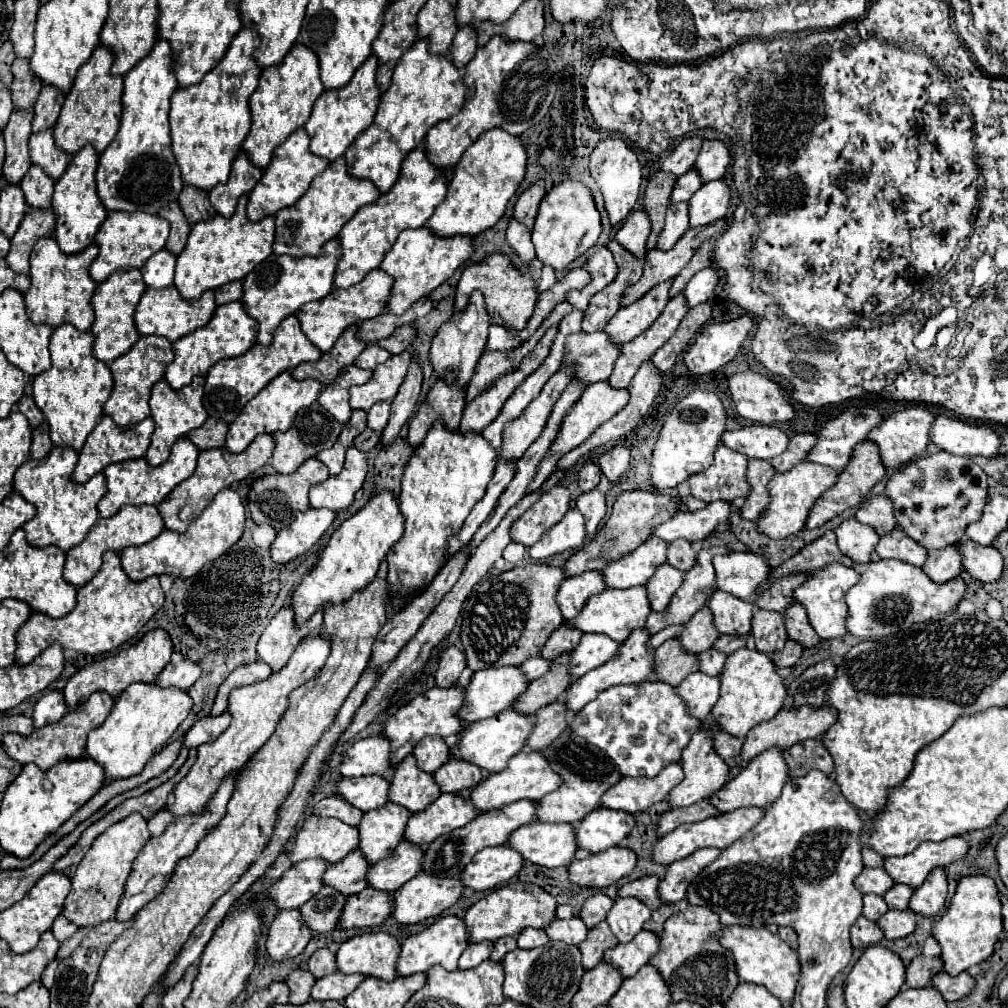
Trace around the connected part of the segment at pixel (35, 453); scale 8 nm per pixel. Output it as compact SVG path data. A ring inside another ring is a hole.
M44 423L42 427L34 429L32 433L32 447L30 447L30 459L42 459L50 453L52 441L48 437L48 425Z

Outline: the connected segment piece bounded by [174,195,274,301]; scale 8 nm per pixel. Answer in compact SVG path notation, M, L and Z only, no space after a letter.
M248 197L238 199L236 211L230 219L216 215L210 221L194 225L186 243L186 249L178 255L174 285L180 291L180 297L186 301L198 299L208 289L218 289L230 281L242 281L258 263L262 263L272 253L274 243L274 217L266 217L258 223L248 221L246 217Z

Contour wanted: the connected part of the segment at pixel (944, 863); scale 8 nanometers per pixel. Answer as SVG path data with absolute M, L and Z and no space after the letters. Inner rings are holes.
M950 837L944 841L926 841L914 853L906 857L888 857L884 869L896 883L906 883L912 889L924 883L926 875L934 867L948 867L952 861L962 859L968 853L968 843L964 837Z

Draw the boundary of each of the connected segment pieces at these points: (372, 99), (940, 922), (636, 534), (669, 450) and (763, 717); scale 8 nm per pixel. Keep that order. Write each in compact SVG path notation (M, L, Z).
M370 55L364 61L364 65L358 69L358 73L354 73L350 85L334 91L324 91L318 97L312 115L304 125L310 137L310 151L318 157L326 157L328 161L342 157L344 151L350 147L350 143L358 137L358 133L370 127L378 101L380 101L380 91L376 85L376 57Z
M984 875L962 877L948 909L932 925L932 935L942 947L940 957L944 961L946 973L958 975L992 955L994 943L998 941L998 935L1002 933L1000 907L1002 905L998 899L998 889L990 877L984 877Z
M626 491L618 497L618 501L612 507L612 515L608 517L608 521L604 523L604 527L596 533L596 537L584 545L582 549L578 549L564 565L562 571L566 577L574 577L574 575L582 575L584 571L602 571L604 565L612 559L620 559L622 555L634 551L640 541L646 541L650 537L650 529L654 525L660 525L662 521L670 519L674 513L680 513L680 507L676 505L676 501L666 501L666 497L650 493L650 491Z
M694 391L680 399L656 439L650 463L650 485L658 491L672 489L678 483L686 481L690 475L704 471L714 461L714 451L720 445L720 437L724 431L726 413L716 393Z
M742 647L734 653L728 653L724 667L718 673L718 679L720 679L720 697L712 707L710 715L720 725L722 731L732 733L738 739L744 739L754 725L770 721L770 717L774 717L784 705L786 687L776 673L776 665L770 661L768 655L760 651L750 651Z

